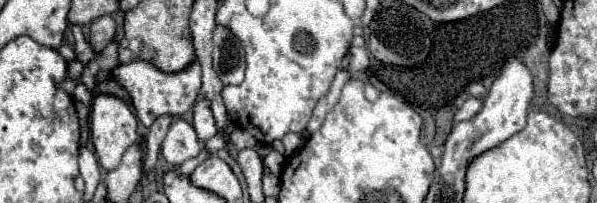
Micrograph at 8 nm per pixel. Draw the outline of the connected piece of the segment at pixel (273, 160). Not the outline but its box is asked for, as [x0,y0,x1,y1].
[263,148,285,178]

